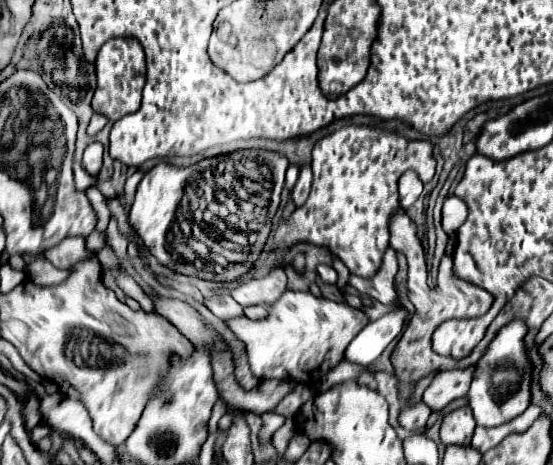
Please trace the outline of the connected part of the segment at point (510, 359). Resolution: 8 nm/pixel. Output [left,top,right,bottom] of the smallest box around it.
[468,320,530,428]

